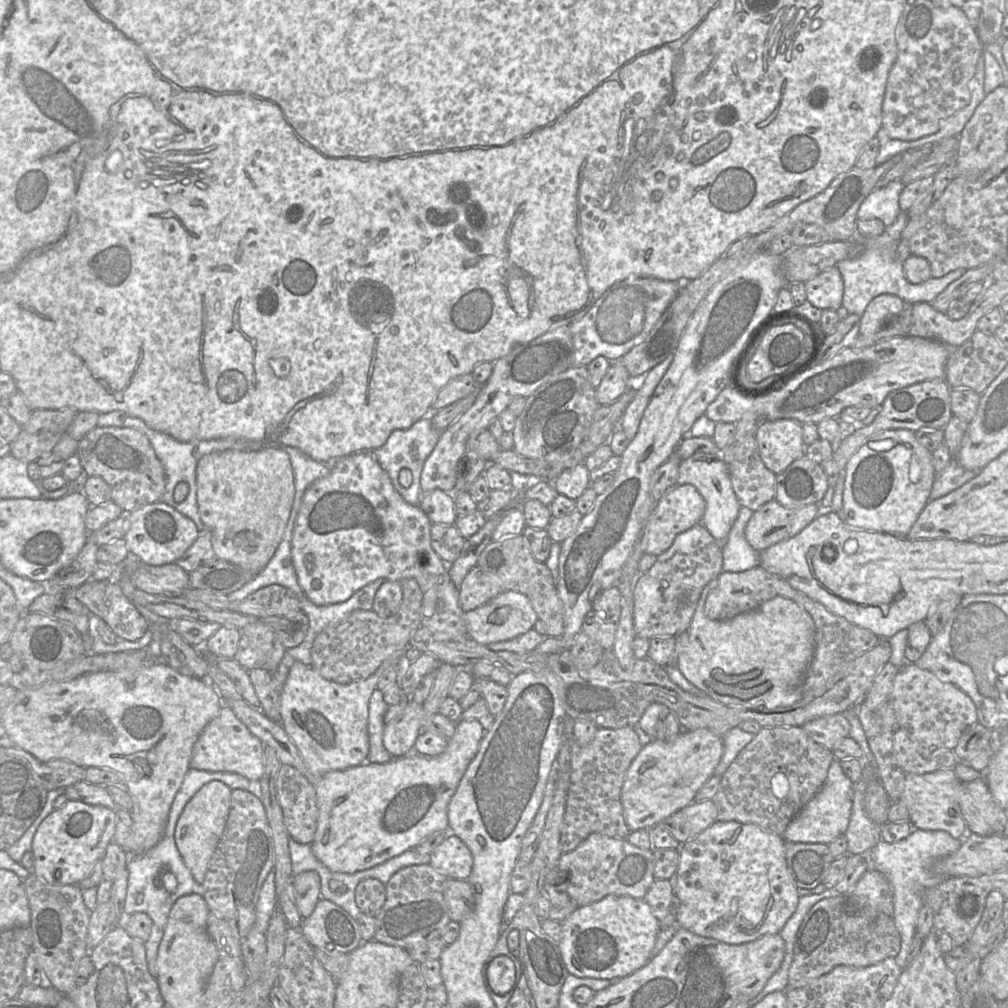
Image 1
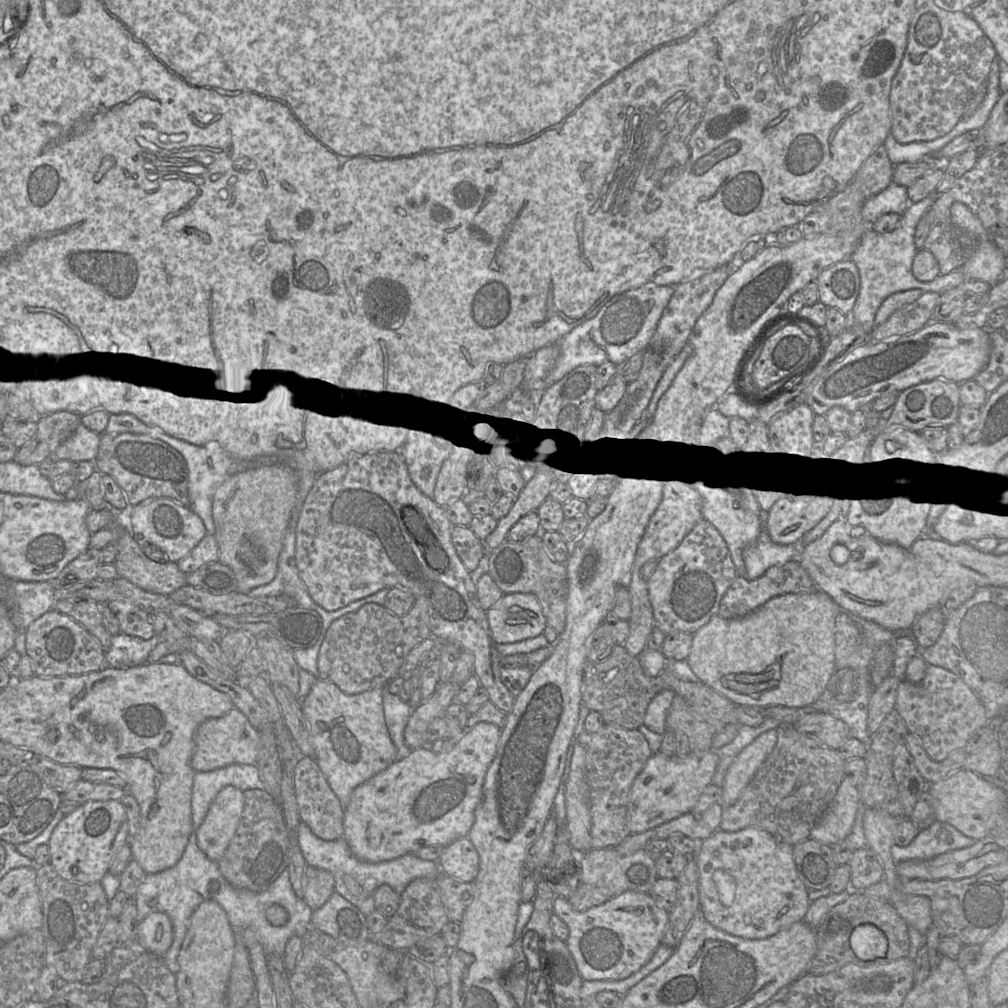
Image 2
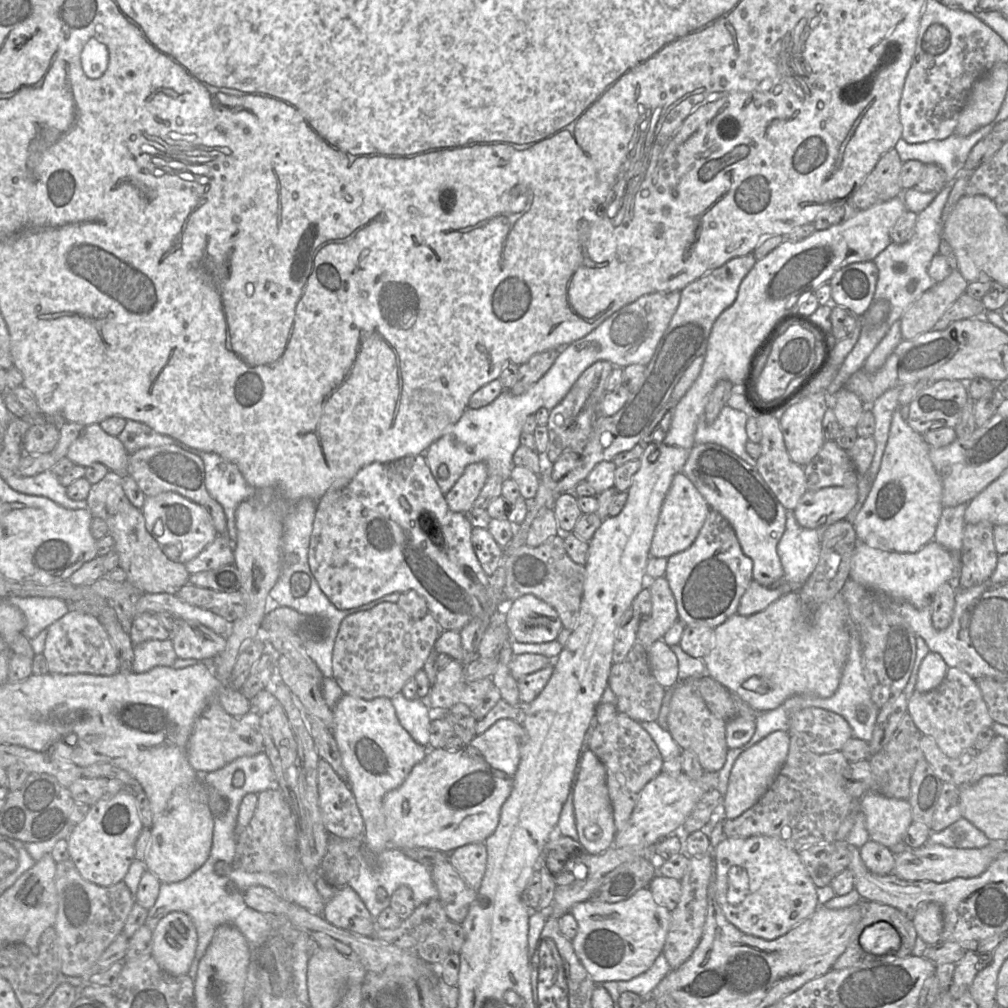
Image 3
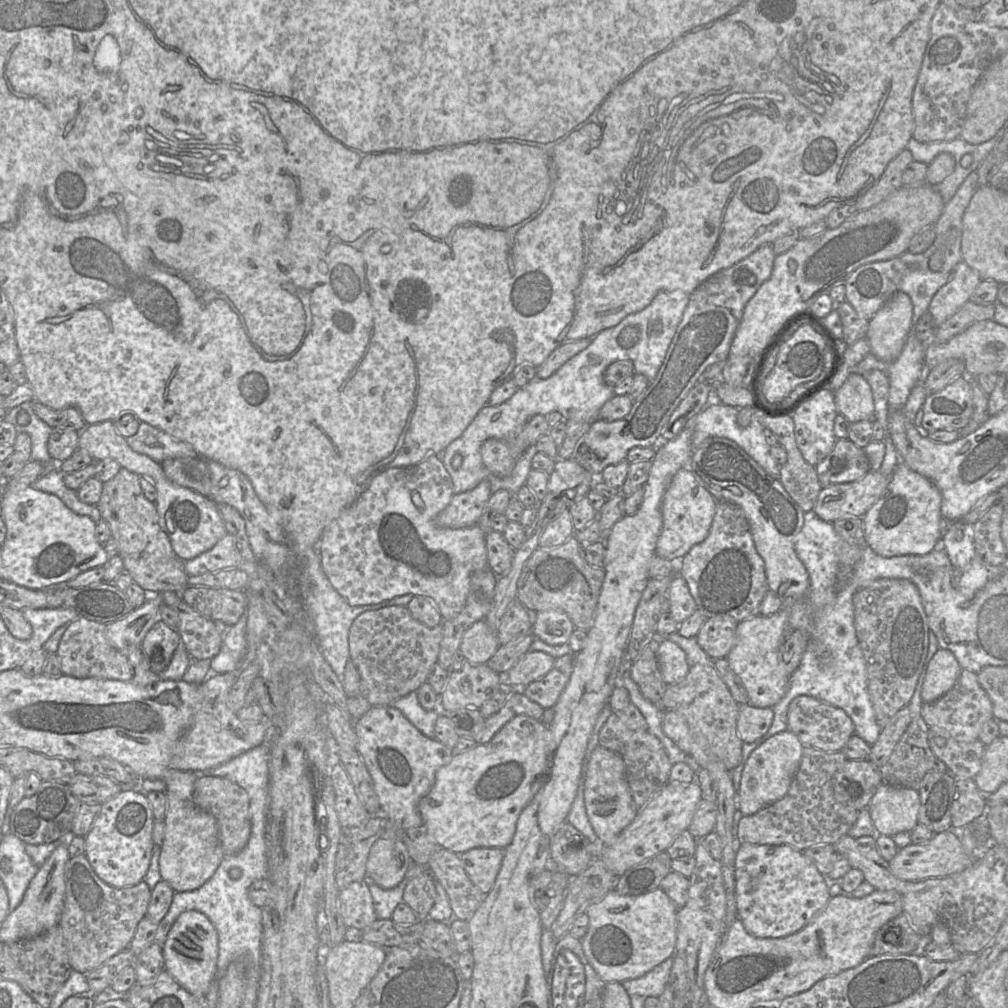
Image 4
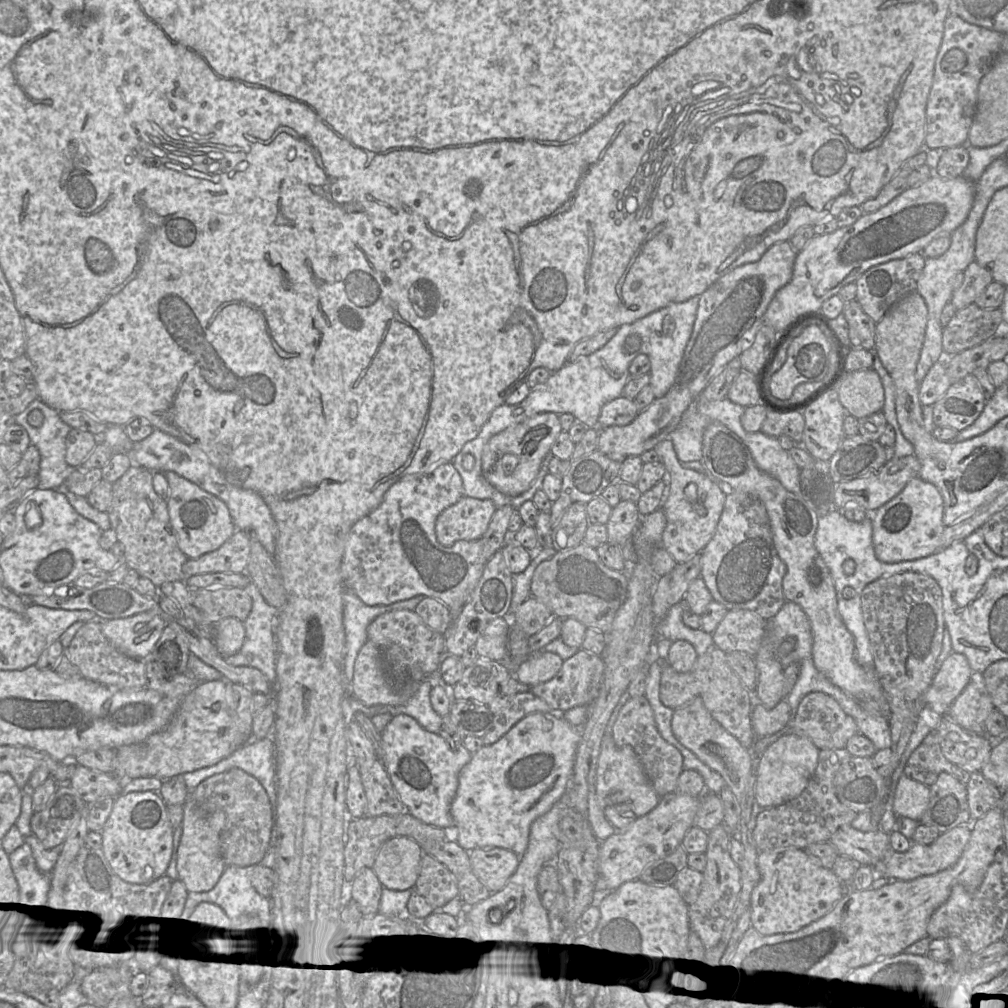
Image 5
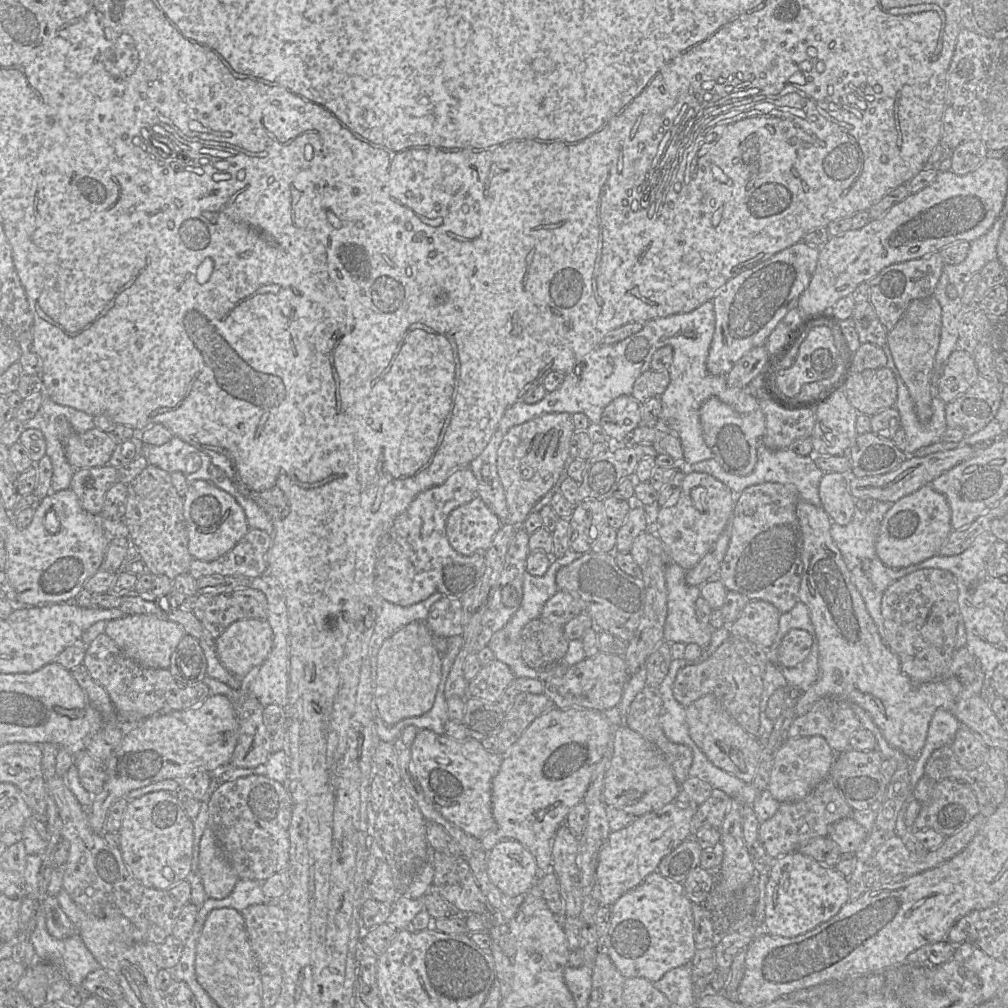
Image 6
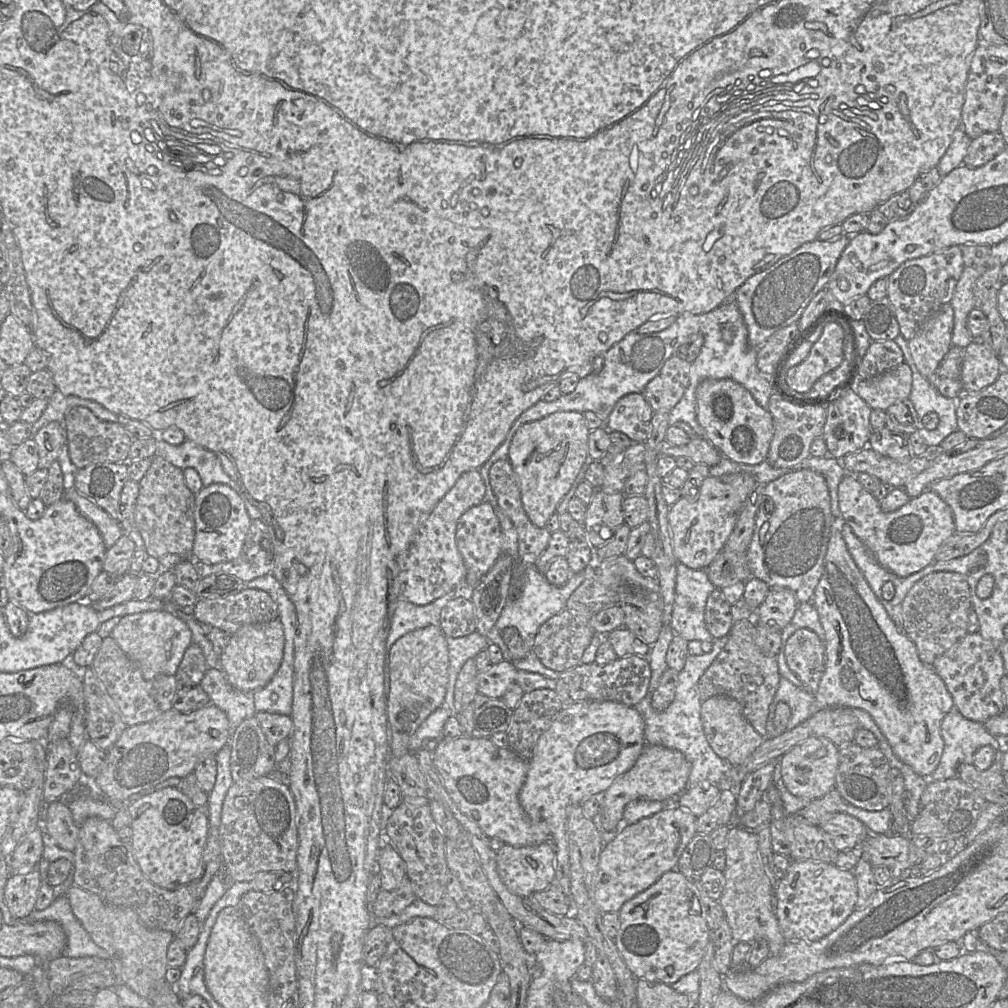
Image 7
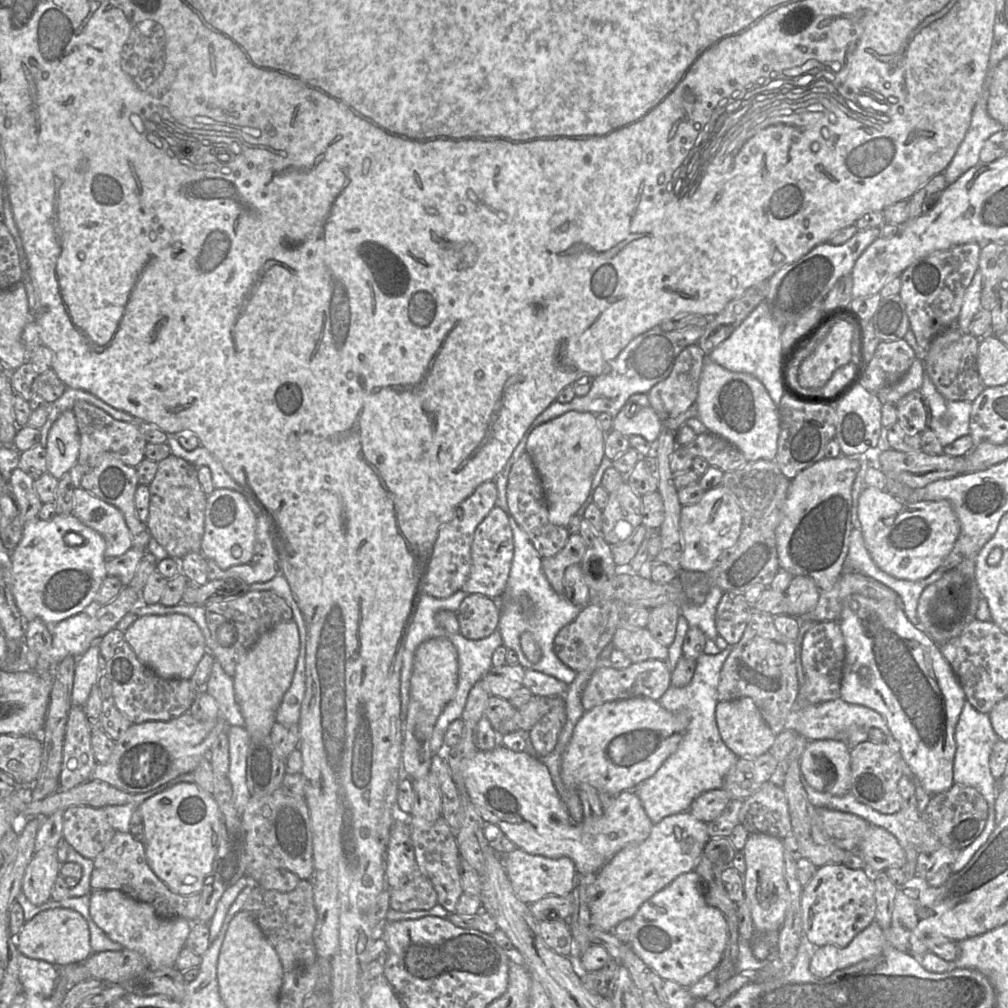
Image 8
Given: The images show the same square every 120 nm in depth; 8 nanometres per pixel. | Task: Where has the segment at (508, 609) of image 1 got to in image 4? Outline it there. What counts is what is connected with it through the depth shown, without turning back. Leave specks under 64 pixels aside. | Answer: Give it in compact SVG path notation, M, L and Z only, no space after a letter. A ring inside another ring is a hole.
M546 610L535 613L532 635L549 645L568 644L574 631L570 618L558 610Z

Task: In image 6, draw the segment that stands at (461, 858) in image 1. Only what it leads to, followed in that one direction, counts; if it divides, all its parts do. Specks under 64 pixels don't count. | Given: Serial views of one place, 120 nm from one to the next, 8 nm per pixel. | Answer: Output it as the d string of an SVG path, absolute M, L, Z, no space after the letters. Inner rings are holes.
M500 841L487 852L487 874L507 896L523 896L536 886L540 873L534 856L518 841Z

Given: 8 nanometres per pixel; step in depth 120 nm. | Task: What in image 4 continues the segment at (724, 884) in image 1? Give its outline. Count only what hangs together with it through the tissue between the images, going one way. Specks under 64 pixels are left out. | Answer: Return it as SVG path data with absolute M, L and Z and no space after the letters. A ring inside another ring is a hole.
M741 844L734 865L737 916L746 931L757 938L782 938L805 927L831 896L830 881L806 858L788 845Z

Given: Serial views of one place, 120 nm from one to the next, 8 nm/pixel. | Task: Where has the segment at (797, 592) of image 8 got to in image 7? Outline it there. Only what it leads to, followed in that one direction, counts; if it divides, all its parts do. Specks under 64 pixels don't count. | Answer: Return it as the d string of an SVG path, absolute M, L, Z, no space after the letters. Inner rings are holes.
M770 588L765 599L755 610L756 626L782 632L791 621L799 604L791 590Z

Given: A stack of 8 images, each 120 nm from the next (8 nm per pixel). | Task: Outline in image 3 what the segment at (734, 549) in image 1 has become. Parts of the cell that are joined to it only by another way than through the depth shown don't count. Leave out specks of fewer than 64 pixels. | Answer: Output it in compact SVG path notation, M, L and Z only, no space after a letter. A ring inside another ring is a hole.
M787 510L786 528L777 545L777 553L784 570L784 581L791 591L799 591L815 570L820 556L822 532L800 526L793 511Z

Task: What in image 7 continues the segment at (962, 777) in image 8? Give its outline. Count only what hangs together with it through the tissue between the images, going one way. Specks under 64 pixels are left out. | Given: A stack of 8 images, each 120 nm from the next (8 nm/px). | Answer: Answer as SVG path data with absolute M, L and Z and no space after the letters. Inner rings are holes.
M956 708L943 718L940 733L944 750L940 763L928 783L956 778L960 764L972 764L974 753L982 746L1004 748L1002 740L990 734L983 723L966 719Z

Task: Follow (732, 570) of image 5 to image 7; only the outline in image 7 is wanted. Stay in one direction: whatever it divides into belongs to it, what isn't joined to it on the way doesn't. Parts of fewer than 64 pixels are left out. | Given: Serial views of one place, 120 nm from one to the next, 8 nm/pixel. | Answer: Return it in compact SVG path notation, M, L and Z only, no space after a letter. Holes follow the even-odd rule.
M794 469L761 487L761 502L755 519L755 528L747 548L751 576L762 580L770 588L791 590L799 603L812 600L815 587L823 571L836 517L831 512L830 491L825 478L811 469Z

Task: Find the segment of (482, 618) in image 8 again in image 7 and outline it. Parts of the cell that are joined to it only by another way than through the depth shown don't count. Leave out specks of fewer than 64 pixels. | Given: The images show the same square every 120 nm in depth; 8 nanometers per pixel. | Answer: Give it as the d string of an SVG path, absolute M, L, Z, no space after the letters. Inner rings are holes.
M459 596L442 609L439 627L446 637L463 637L476 632L475 609L470 598Z

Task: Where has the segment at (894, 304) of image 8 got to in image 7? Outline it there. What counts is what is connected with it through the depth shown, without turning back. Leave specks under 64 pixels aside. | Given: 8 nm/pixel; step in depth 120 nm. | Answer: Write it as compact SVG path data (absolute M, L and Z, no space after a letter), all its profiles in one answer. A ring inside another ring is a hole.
M888 298L871 301L862 322L873 341L894 340L900 335L899 324Z

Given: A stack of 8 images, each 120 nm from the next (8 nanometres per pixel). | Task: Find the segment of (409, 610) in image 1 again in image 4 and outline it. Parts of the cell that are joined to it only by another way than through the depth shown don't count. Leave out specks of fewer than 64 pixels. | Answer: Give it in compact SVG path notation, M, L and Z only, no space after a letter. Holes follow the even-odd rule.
M393 605L361 613L349 630L350 660L360 675L361 696L372 706L389 705L392 701L416 691L437 664L443 626L428 627L415 620L406 606Z

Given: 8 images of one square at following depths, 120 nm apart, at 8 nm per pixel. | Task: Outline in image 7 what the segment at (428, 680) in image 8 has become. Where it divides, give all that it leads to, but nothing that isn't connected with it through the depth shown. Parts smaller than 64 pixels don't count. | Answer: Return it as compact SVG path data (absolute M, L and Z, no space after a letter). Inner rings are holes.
M429 625L424 628L420 628L408 632L407 634L397 639L387 651L385 689L387 692L387 717L389 723L391 756L400 757L407 753L415 753L409 751L408 744L412 736L418 729L418 727L426 720L428 716L430 716L430 714L432 714L437 708L439 708L442 705L447 692L448 668L449 668L449 652L448 652L447 639L439 626Z

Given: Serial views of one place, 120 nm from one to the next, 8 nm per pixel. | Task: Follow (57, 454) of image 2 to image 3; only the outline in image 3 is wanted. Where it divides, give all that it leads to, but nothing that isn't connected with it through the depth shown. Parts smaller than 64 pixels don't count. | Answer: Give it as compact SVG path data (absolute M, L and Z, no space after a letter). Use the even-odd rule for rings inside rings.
M99 424L82 429L71 443L66 458L85 468L93 463L101 463L109 471L127 475L129 453L117 437L107 434Z

